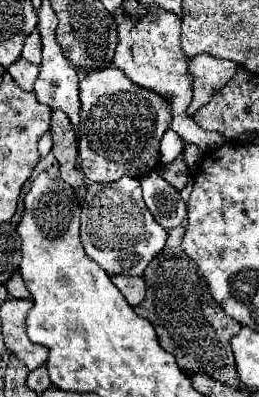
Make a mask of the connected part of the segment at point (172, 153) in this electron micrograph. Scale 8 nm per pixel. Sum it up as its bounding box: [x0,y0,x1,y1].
[160,130,184,164]

